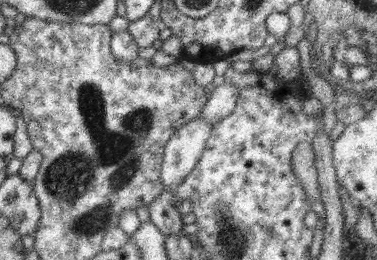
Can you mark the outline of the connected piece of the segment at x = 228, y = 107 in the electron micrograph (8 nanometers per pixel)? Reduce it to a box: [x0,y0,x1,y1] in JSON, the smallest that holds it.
[199,84,237,126]

